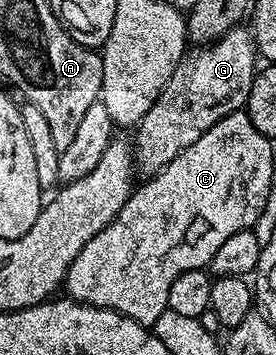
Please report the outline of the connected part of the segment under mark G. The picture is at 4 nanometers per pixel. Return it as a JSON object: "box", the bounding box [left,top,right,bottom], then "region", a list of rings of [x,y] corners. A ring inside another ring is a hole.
{"box":[134,27,258,177],"region":[[[247,27],[230,29],[212,44],[196,46],[178,62],[166,90],[141,118],[134,135],[134,168],[141,177],[157,176],[186,146],[194,146],[210,126],[248,103],[250,86],[258,71],[258,53]]]}

